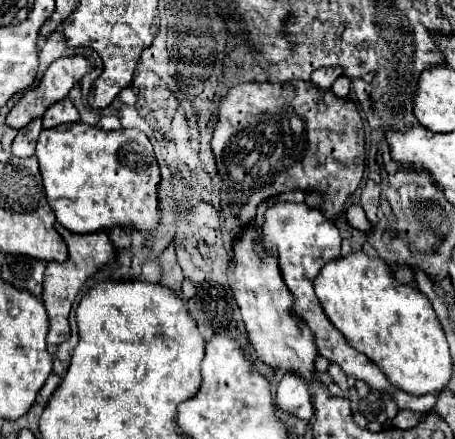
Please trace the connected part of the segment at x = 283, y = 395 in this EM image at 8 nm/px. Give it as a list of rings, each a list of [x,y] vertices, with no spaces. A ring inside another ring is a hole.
[[[284,375],[276,393],[276,407],[282,413],[300,417],[302,421],[310,421],[310,417],[314,415],[314,409],[310,401],[310,389],[304,383],[304,379],[296,375]]]

